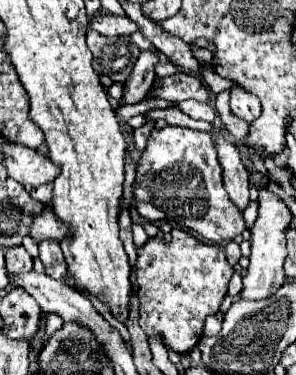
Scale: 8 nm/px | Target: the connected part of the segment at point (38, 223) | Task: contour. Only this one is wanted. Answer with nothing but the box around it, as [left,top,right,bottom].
[30,205,62,243]

